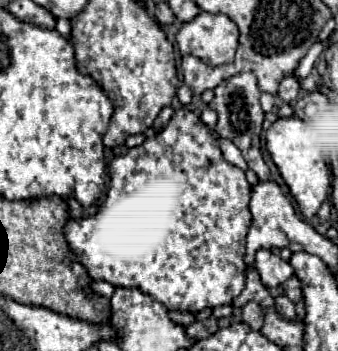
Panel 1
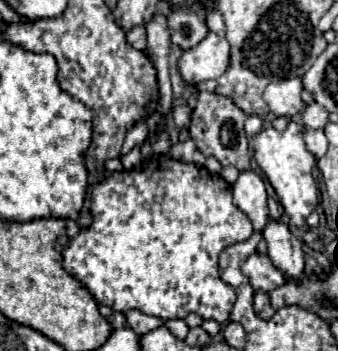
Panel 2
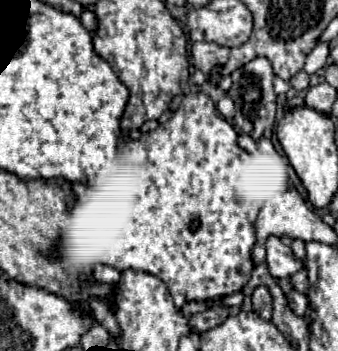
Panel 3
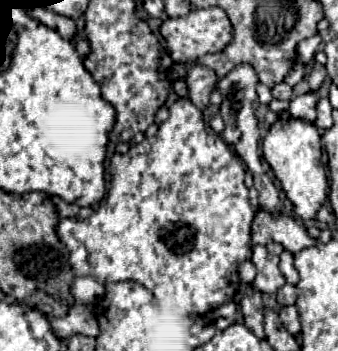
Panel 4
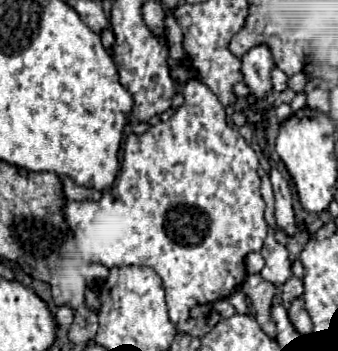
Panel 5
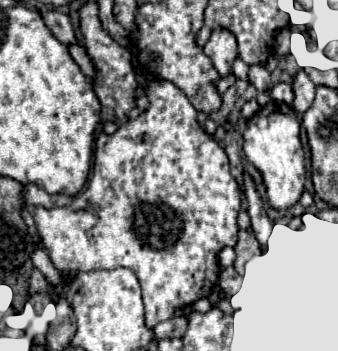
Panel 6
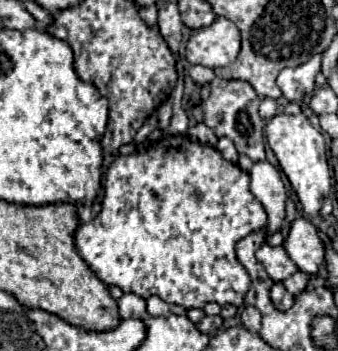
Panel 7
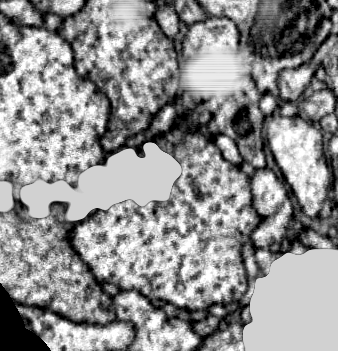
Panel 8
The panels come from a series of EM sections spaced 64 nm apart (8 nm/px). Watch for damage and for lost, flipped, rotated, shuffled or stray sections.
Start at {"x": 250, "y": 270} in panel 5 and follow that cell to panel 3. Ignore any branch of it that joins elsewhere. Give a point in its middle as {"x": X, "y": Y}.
{"x": 285, "y": 212}

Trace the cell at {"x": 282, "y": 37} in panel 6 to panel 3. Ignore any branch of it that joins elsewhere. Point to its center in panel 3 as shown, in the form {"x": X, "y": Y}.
{"x": 334, "y": 30}

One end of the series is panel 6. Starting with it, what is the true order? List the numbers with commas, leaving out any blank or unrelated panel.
6, 5, 4, 3, 1, 8, 7, 2

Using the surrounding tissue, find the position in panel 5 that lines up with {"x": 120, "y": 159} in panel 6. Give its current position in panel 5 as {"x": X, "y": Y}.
{"x": 149, "y": 157}

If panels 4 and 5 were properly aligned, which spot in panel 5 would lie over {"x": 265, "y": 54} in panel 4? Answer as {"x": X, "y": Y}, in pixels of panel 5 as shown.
{"x": 284, "y": 44}

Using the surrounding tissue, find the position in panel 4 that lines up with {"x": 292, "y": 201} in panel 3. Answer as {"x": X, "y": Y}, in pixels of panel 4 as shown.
{"x": 280, "y": 212}

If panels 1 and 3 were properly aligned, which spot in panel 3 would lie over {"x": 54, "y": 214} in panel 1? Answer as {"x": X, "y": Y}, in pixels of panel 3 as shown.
{"x": 66, "y": 198}

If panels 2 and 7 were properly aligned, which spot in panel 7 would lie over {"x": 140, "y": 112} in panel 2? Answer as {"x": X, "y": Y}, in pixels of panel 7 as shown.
{"x": 154, "y": 98}

